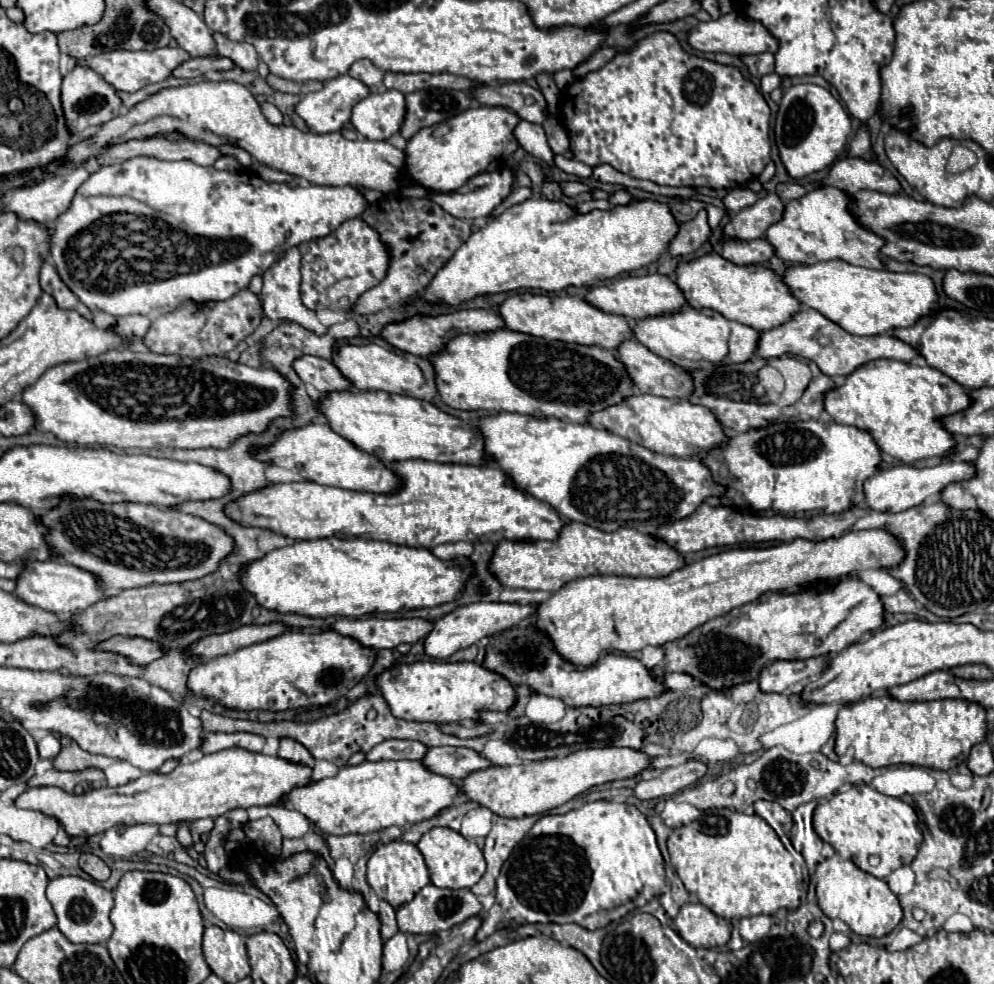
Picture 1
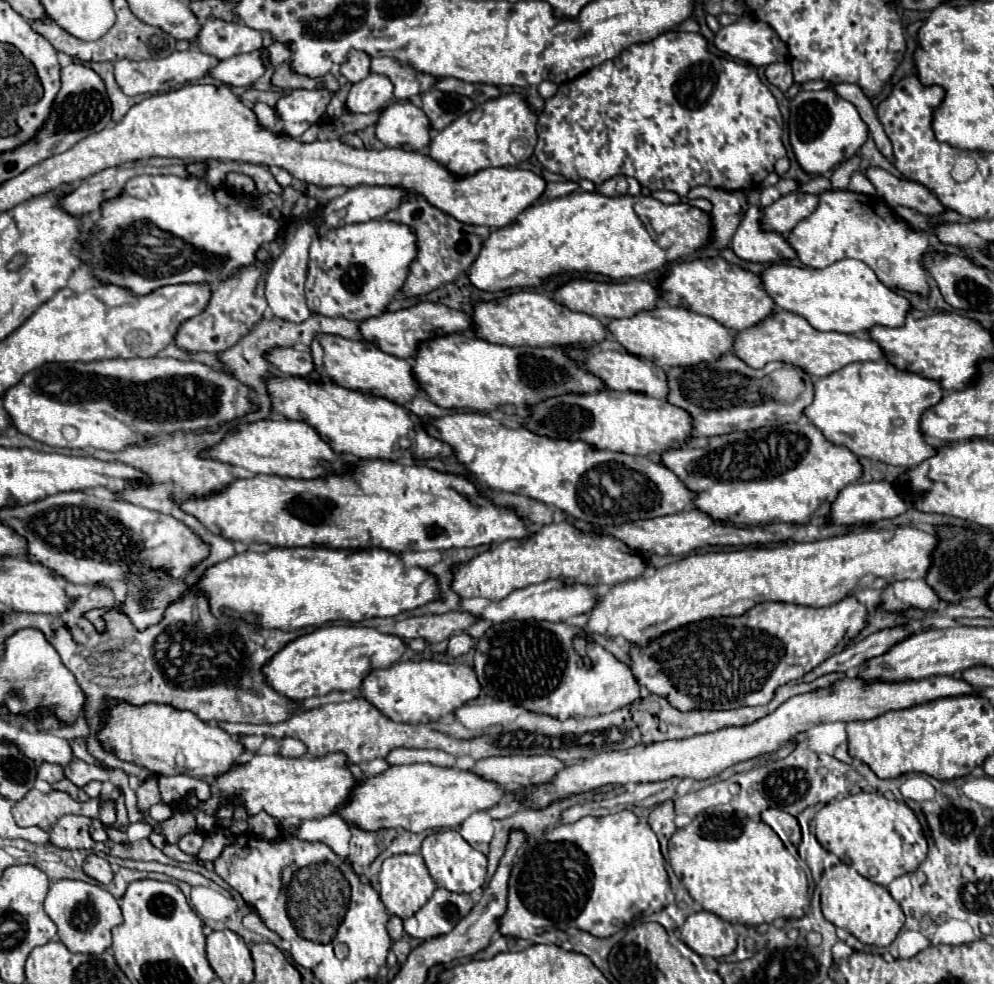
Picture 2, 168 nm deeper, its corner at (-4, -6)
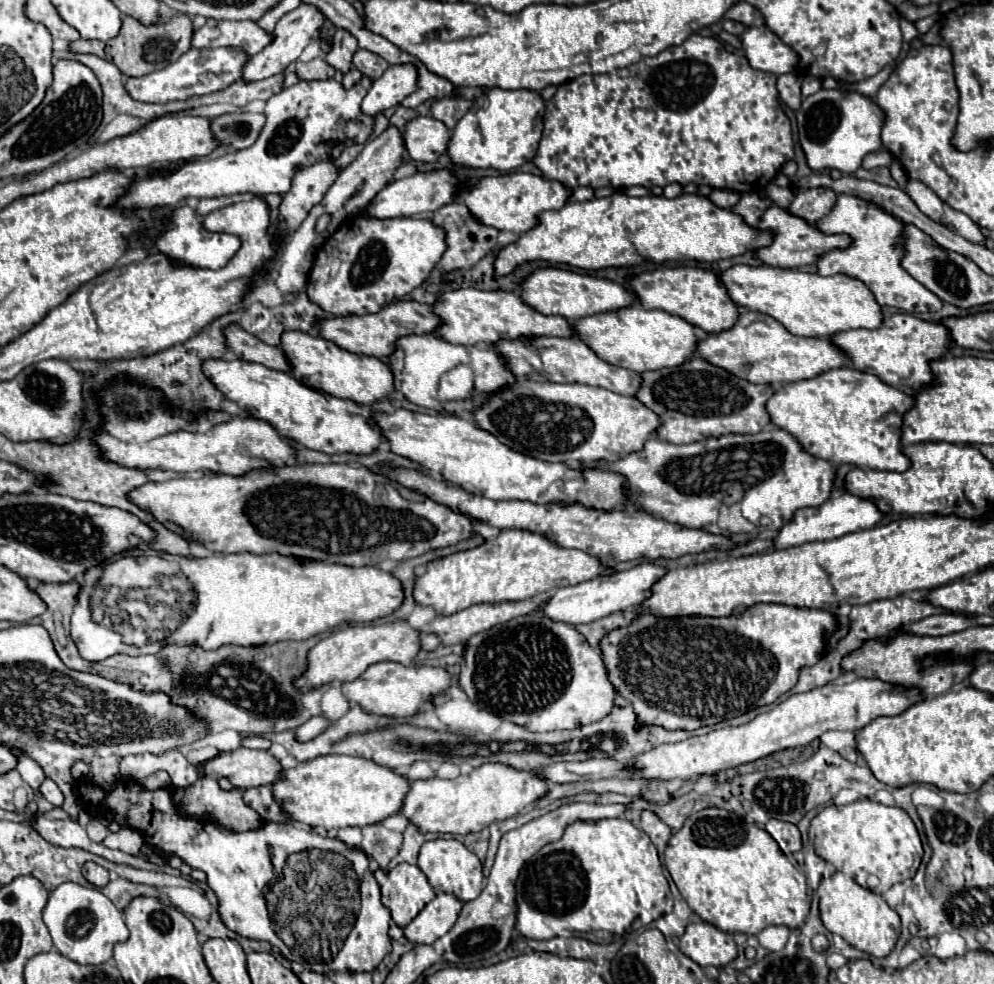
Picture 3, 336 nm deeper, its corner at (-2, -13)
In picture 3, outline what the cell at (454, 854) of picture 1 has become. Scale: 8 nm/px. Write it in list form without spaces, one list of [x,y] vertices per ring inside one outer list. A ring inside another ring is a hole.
[[[434,839],[434,841],[426,841],[420,847],[418,867],[428,877],[428,881],[430,881],[430,885],[432,885],[434,891],[456,895],[462,903],[476,899],[480,895],[480,891],[484,889],[484,873],[482,873],[480,859],[472,851],[468,851],[456,839]]]

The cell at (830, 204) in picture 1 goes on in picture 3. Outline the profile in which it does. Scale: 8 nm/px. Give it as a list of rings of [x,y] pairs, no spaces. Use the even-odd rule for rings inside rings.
[[[840,195],[834,209],[822,217],[816,227],[822,233],[848,233],[854,241],[848,249],[836,249],[826,253],[816,265],[820,275],[848,275],[852,279],[862,281],[876,297],[876,301],[884,307],[896,307],[908,313],[924,313],[924,311],[940,311],[942,301],[928,291],[922,283],[918,283],[914,277],[910,277],[900,267],[900,243],[902,243],[902,221],[892,217],[890,213],[882,211],[870,201],[864,201],[854,195]]]

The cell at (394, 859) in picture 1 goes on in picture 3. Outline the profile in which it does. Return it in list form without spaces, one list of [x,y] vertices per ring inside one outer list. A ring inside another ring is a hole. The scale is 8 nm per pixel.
[[[408,863],[390,869],[382,885],[382,903],[390,909],[392,921],[398,927],[406,927],[434,897],[436,893],[426,875],[416,865]]]

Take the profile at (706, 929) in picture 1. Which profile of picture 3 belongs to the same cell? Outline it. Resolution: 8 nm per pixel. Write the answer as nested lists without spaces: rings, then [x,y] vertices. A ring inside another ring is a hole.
[[[690,923],[680,939],[680,951],[700,967],[724,967],[736,959],[736,943],[730,933],[710,923]]]

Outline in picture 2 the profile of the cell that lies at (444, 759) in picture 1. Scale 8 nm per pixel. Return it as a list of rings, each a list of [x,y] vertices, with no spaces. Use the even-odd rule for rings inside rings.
[[[496,756],[476,760],[470,772],[506,788],[510,784],[548,782],[560,768],[564,766],[552,756]]]

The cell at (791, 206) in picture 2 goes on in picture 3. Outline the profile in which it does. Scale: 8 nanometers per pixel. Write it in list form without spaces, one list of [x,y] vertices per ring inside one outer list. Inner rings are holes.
[[[814,187],[814,189],[804,189],[798,191],[792,205],[788,207],[790,213],[806,219],[808,223],[816,223],[822,219],[826,213],[832,211],[836,205],[836,193],[828,187]]]

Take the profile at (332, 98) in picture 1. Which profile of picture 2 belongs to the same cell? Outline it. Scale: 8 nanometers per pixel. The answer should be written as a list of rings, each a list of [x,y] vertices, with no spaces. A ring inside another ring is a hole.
[[[368,76],[352,84],[346,98],[348,114],[370,114],[380,110],[392,98],[392,84],[384,76]]]

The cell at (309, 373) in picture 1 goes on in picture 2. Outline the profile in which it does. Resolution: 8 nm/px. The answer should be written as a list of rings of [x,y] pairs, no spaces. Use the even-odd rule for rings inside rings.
[[[276,348],[268,354],[268,360],[284,374],[298,378],[312,378],[314,362],[308,352],[300,352],[294,348]]]

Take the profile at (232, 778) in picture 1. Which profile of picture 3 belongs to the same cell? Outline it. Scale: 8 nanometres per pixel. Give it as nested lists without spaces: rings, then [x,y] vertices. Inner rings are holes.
[[[350,755],[316,757],[294,769],[284,769],[282,777],[282,781],[272,785],[272,791],[290,819],[316,829],[322,827],[326,831],[380,823],[402,809],[404,797],[410,789],[410,783],[404,775],[376,765],[370,759]]]

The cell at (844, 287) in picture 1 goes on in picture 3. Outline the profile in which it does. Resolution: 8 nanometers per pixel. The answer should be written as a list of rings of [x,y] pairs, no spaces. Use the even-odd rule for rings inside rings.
[[[732,265],[720,275],[728,297],[750,311],[758,311],[780,321],[792,335],[832,337],[848,329],[876,329],[882,325],[882,311],[872,291],[858,279],[846,275],[822,277],[798,269],[778,269],[770,265]]]

